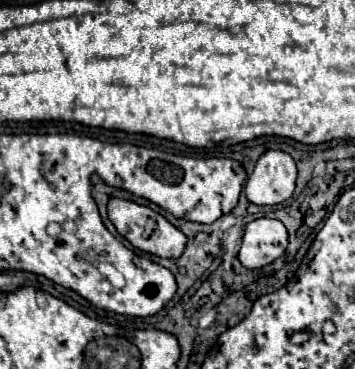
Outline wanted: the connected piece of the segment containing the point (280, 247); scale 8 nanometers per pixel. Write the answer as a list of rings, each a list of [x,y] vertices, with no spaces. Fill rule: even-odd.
[[[255,219],[245,227],[239,261],[247,269],[261,269],[279,259],[287,249],[287,229],[277,219]]]

